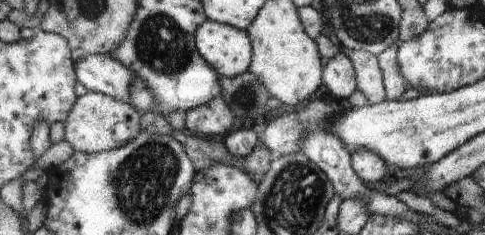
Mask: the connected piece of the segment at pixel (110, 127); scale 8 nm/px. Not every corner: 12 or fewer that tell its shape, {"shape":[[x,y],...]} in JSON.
{"shape":[[101,92],[66,122],[76,152],[124,148],[143,132],[133,104]]}

